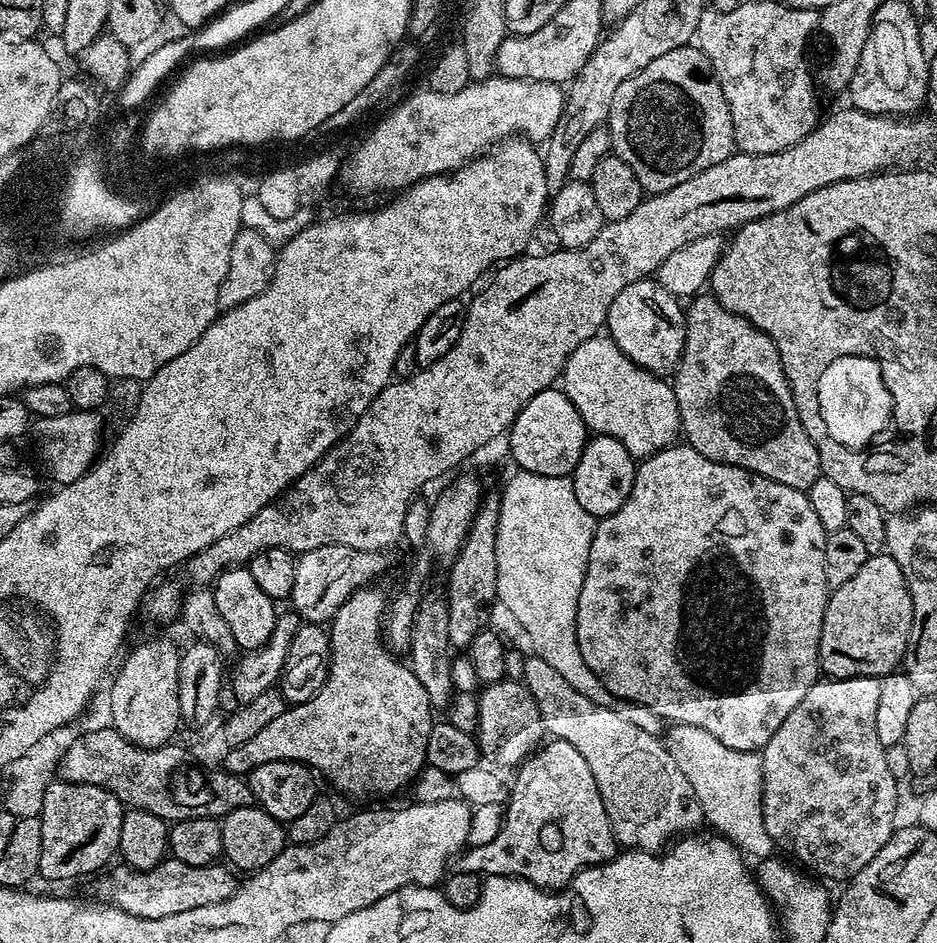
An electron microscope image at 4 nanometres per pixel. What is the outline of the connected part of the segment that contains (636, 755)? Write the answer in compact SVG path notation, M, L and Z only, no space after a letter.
M525 655L522 683L530 690L534 702L538 702L545 733L570 742L586 758L586 766L590 766L590 774L598 782L598 794L602 794L602 806L606 806L617 845L659 853L677 838L695 833L699 829L696 827L705 823L704 811L690 782L686 782L686 774L674 766L674 758L670 758L657 737L638 730L626 718L618 718L615 707L603 708L578 694L554 666L538 655Z

